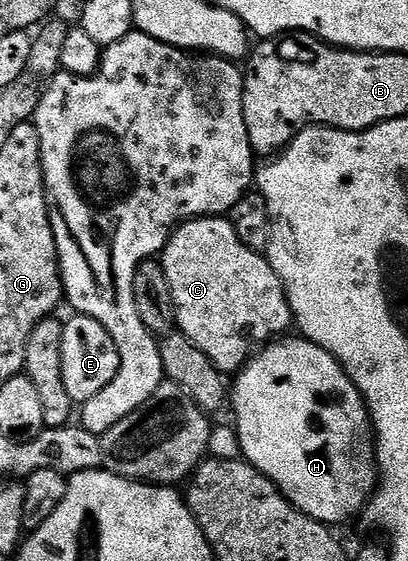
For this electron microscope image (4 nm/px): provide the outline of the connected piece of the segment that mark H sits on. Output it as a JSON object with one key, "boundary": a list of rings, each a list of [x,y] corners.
{"boundary":[[[288,335],[283,339],[277,340],[275,343],[265,344],[249,360],[248,364],[239,373],[235,374],[234,384],[230,389],[231,409],[233,415],[236,416],[234,428],[240,440],[240,452],[243,460],[249,461],[255,469],[262,471],[262,475],[270,478],[284,498],[295,509],[302,510],[305,515],[312,517],[316,521],[321,521],[326,526],[337,527],[336,525],[342,524],[343,521],[350,520],[355,513],[357,516],[363,510],[364,506],[367,505],[369,497],[372,496],[378,484],[376,439],[372,427],[372,414],[368,412],[368,404],[364,401],[364,396],[358,391],[358,387],[348,378],[344,368],[325,349],[318,347],[313,341],[307,341],[305,337],[299,335]]]}

